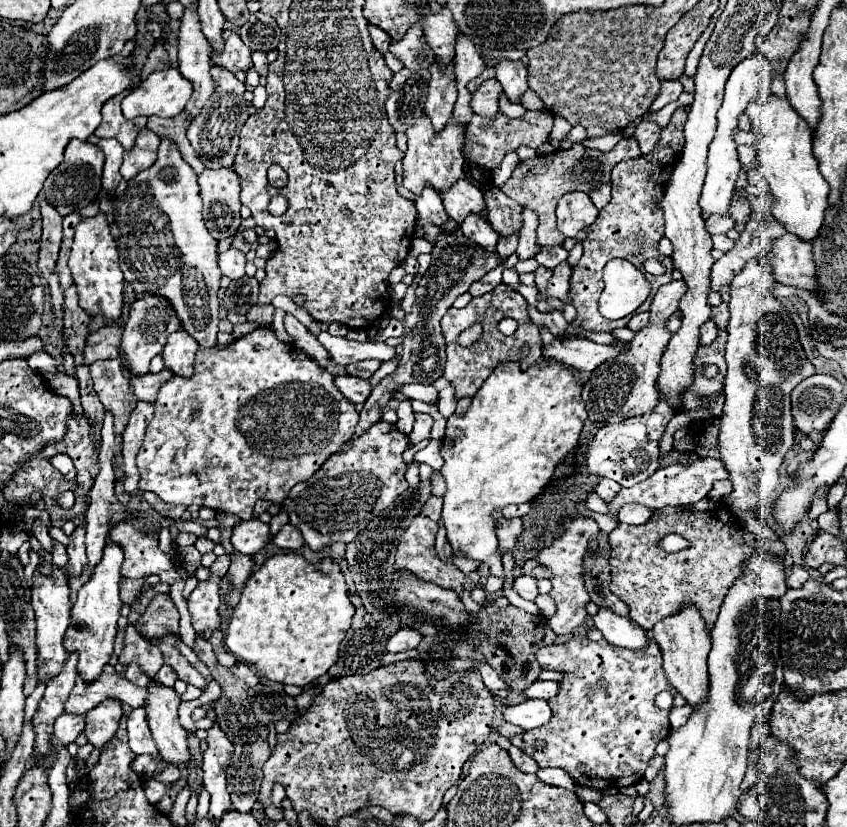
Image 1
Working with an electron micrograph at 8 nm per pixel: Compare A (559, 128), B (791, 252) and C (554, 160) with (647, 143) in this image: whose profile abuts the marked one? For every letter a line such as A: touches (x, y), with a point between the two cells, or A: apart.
A: apart
B: apart
C: touches (637, 145)

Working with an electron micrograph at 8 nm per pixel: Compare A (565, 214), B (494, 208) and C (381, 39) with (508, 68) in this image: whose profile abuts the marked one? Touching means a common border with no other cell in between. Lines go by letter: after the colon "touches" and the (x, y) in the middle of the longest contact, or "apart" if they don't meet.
A: apart
B: apart
C: apart

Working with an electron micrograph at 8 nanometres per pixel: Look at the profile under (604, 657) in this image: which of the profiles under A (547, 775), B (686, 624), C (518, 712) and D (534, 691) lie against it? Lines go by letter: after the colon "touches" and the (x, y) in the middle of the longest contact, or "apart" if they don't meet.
A: touches (561, 769)
B: touches (664, 669)
C: touches (546, 721)
D: touches (556, 693)

